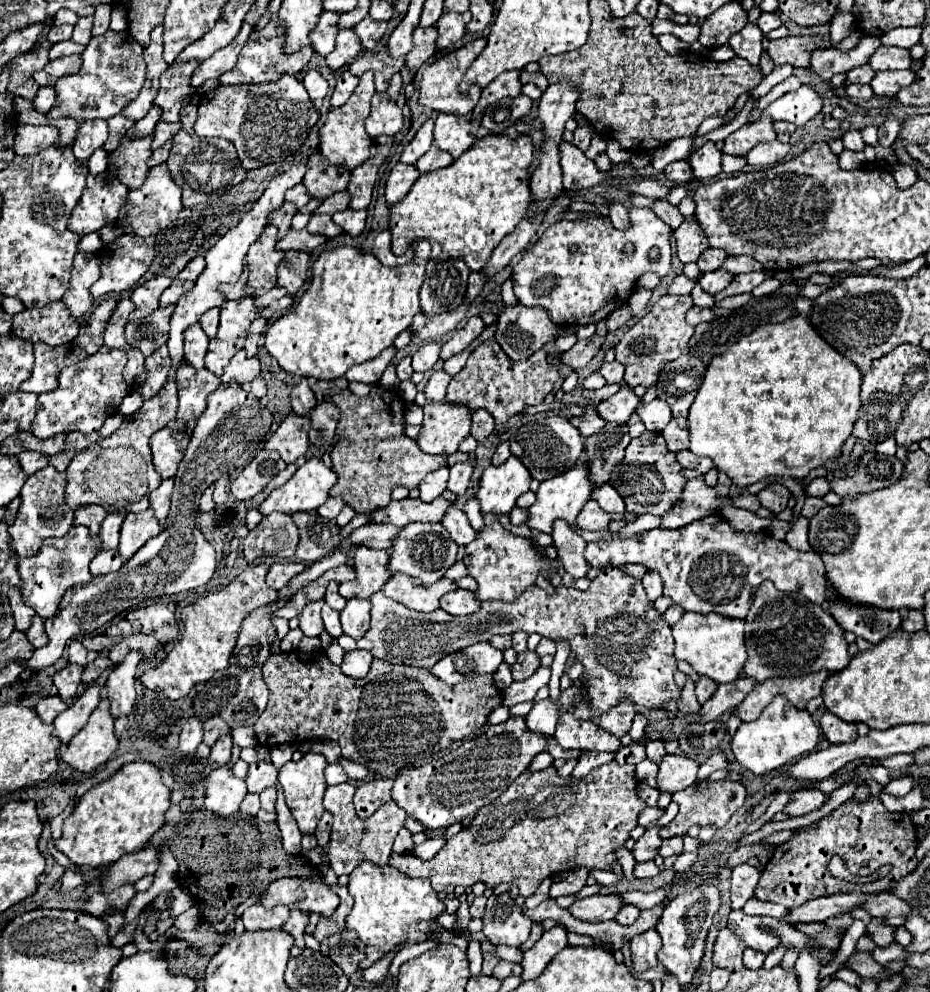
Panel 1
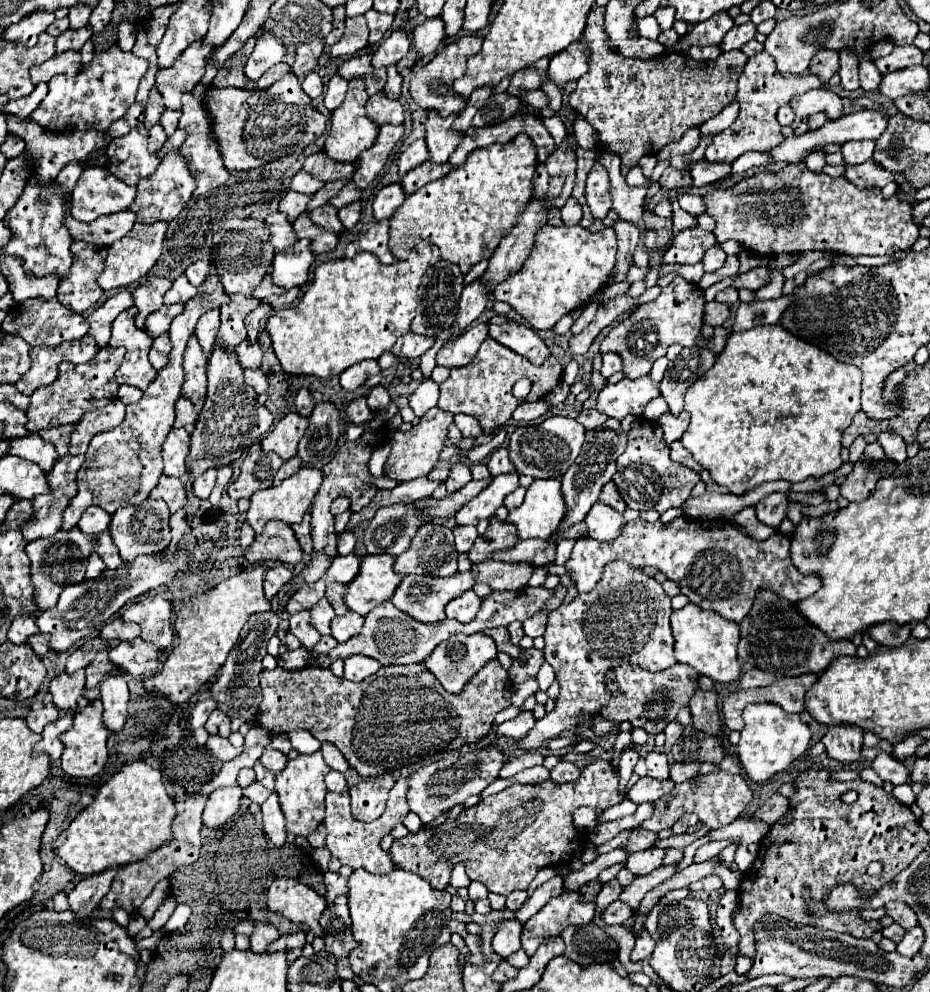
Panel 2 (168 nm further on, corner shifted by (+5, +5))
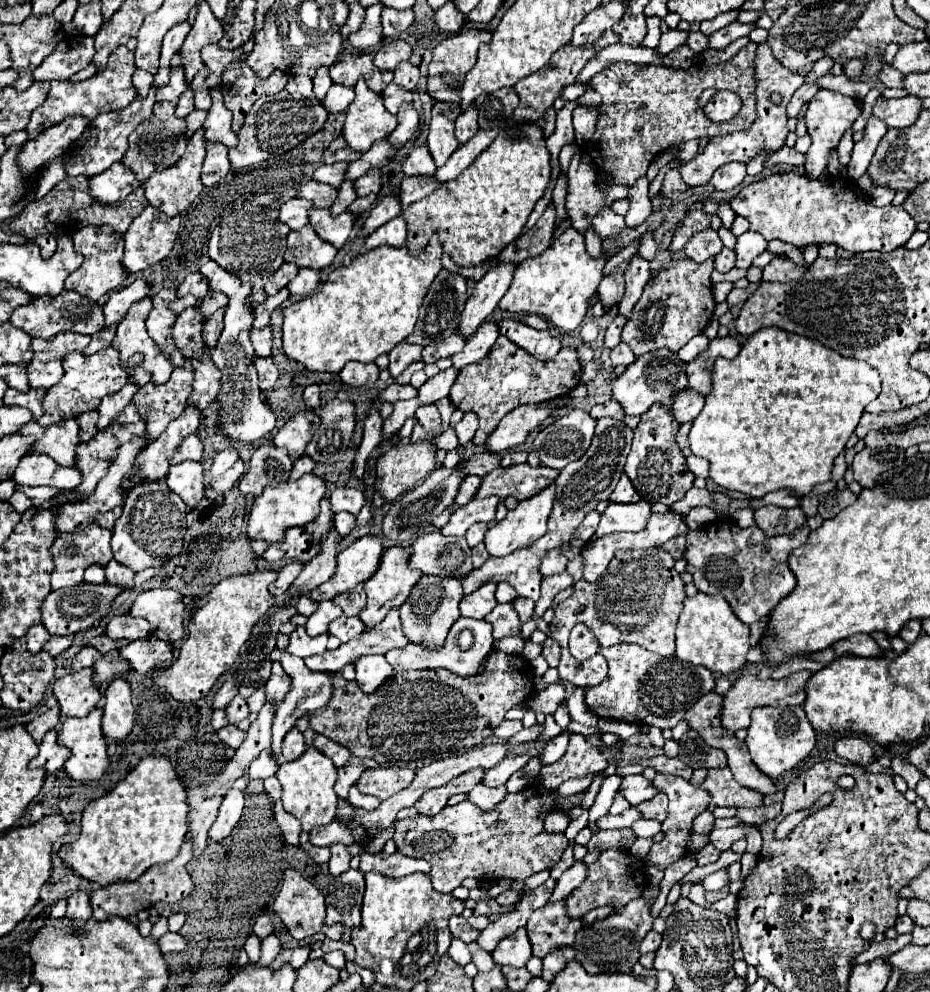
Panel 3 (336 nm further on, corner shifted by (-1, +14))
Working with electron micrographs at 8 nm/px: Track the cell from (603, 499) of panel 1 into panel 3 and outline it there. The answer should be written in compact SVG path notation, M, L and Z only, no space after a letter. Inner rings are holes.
M622 475L616 489L610 495L612 503L638 503L642 497L636 493L632 481L628 481L628 475Z

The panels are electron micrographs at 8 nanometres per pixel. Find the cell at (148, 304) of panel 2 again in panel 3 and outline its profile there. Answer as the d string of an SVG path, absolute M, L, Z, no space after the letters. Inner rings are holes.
M162 289L158 295L152 297L154 301L154 307L148 315L148 321L146 321L146 329L148 333L152 335L152 339L164 349L164 353L172 359L172 363L176 367L184 365L186 363L186 357L176 349L176 345L172 345L172 325L176 323L176 313L170 311L168 303L176 299L176 291L174 289Z

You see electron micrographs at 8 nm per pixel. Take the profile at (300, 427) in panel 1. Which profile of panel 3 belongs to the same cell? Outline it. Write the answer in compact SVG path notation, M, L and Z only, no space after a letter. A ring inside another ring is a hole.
M310 409L302 411L284 423L284 427L274 437L274 445L288 449L294 461L304 455L304 449L318 427L320 427L320 417Z

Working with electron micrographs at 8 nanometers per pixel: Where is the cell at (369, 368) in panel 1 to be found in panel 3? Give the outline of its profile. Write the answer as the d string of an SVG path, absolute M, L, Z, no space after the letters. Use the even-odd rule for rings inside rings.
M348 363L342 371L340 371L340 379L344 385L350 387L364 387L370 385L378 379L380 369L374 363Z

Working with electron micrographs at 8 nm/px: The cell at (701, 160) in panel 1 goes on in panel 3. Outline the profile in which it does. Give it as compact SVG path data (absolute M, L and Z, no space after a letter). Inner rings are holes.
M728 163L722 169L718 169L712 177L712 185L718 191L732 191L746 179L746 165L744 163Z

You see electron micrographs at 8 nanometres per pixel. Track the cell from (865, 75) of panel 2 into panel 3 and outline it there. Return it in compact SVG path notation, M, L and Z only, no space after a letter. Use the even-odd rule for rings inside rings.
M882 63L882 71L880 71L878 79L880 79L886 87L898 87L898 89L904 89L904 83L902 83L904 75L900 75L900 71L896 71L894 67L890 67L890 65L886 65L886 63Z

